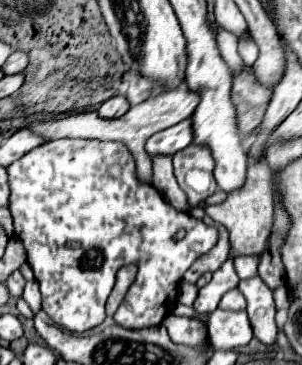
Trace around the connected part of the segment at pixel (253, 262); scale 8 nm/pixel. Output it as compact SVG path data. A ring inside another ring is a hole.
M250 255L250 257L238 257L234 259L234 267L240 279L250 279L258 273L258 255Z

